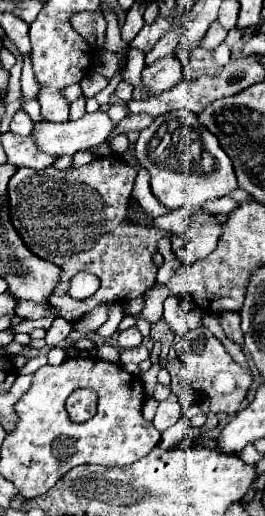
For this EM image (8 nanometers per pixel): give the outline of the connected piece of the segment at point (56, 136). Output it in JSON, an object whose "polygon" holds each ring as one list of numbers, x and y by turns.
{"polygon":[[96,111,86,113,78,121,36,121,32,123,32,137,40,151,46,151,52,157,62,157,100,145,112,129,114,123,110,117,104,111]]}

